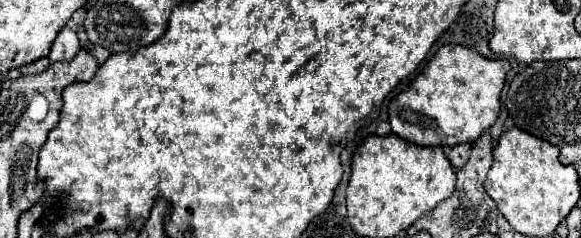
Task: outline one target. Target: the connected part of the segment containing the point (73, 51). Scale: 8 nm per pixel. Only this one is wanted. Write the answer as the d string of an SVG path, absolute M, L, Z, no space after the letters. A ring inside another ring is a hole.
M64 26L60 30L60 34L56 36L52 48L50 48L50 62L58 62L58 60L72 60L80 50L80 42L78 42L78 36L74 32L74 26Z

